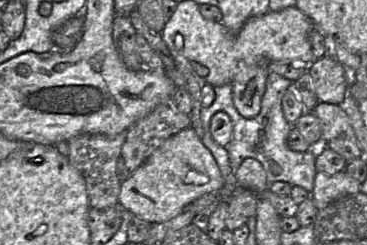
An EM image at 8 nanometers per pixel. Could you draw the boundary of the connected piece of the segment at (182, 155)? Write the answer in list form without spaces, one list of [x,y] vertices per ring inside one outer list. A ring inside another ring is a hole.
[[[188,127],[168,138],[128,178],[123,180],[119,203],[151,224],[169,221],[189,204],[209,193],[219,193],[224,179],[202,139]]]

